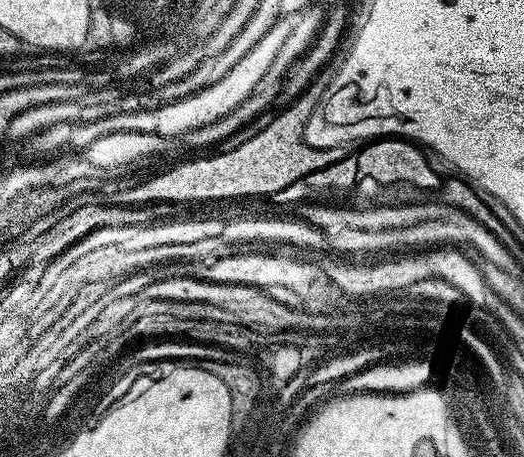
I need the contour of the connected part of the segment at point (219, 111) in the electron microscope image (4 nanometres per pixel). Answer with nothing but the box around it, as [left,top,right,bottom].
[22,24,291,163]

